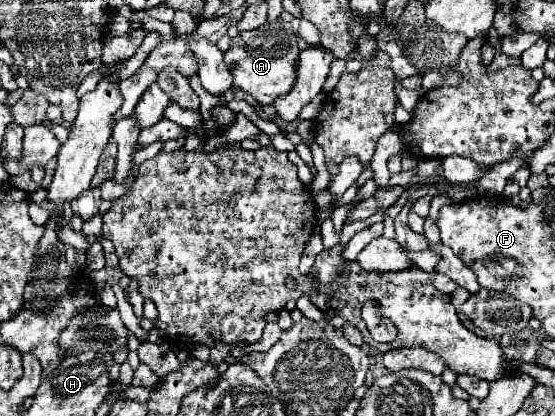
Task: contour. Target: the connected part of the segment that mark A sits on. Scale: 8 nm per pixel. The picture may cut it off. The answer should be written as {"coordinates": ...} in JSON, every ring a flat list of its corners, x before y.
{"coordinates":[[277,20,257,30,239,32,235,38,231,38,231,46,227,52,223,52,223,58,225,66,233,74,235,88,243,90,245,94,251,94,259,104,273,104,273,100,277,96,287,94,295,82,293,66,297,54,299,54,299,44,291,22]]}

